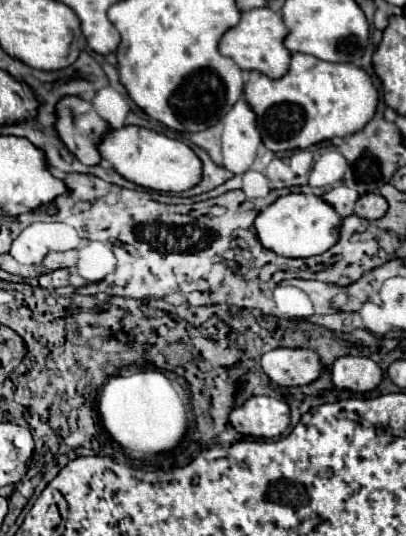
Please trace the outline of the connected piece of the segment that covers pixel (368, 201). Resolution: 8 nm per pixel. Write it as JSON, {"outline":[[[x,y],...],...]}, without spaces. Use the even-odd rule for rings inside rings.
{"outline":[[[374,193],[360,195],[354,205],[354,213],[364,219],[380,219],[386,211],[388,211],[386,199],[382,195],[374,195]]]}

